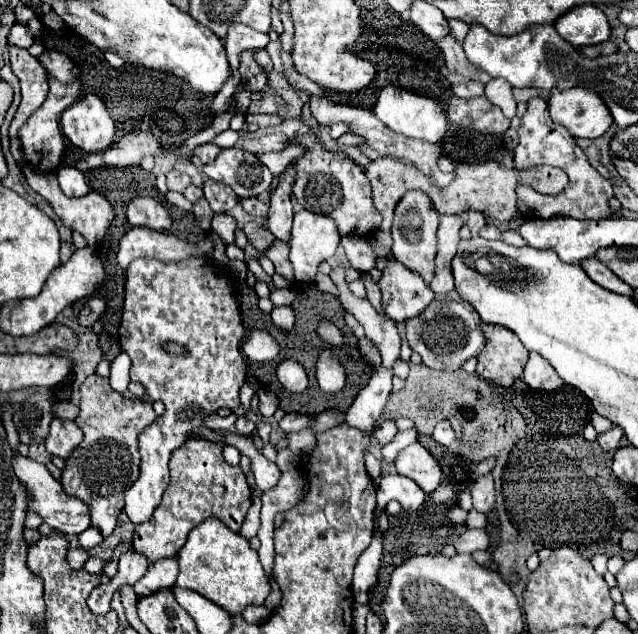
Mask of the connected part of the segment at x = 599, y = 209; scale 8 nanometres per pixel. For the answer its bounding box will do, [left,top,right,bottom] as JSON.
[514,98,614,220]

